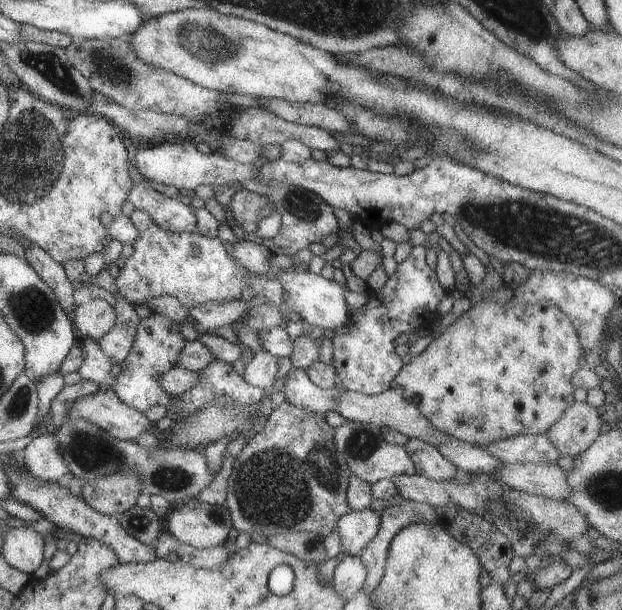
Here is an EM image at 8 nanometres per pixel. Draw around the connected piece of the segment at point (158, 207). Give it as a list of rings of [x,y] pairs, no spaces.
[[[131,181],[128,201],[135,210],[144,211],[163,231],[193,232],[195,217],[191,207],[151,188],[146,183]]]

